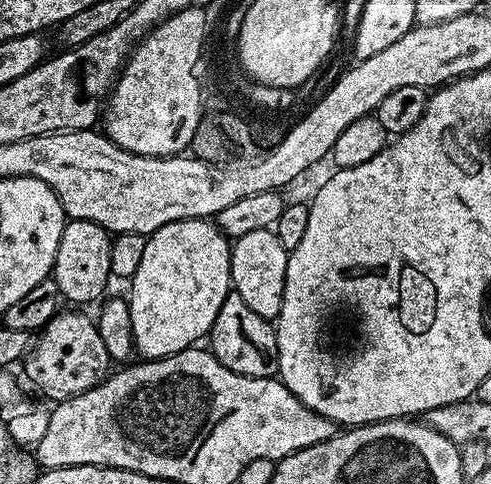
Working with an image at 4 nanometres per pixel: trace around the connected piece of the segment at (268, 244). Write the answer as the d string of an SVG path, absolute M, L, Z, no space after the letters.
M271 229L252 230L252 234L244 234L233 241L230 250L230 282L233 291L260 318L277 321L284 302L284 286L286 285L286 261L288 249L280 246L280 238Z

